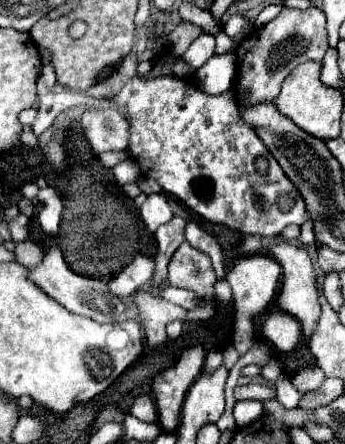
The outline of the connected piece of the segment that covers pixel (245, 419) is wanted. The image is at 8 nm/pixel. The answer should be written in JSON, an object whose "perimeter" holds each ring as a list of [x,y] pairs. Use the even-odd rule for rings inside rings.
{"perimeter":[[[243,400],[239,402],[238,414],[233,414],[238,427],[246,427],[263,415],[263,405],[258,400]]]}

